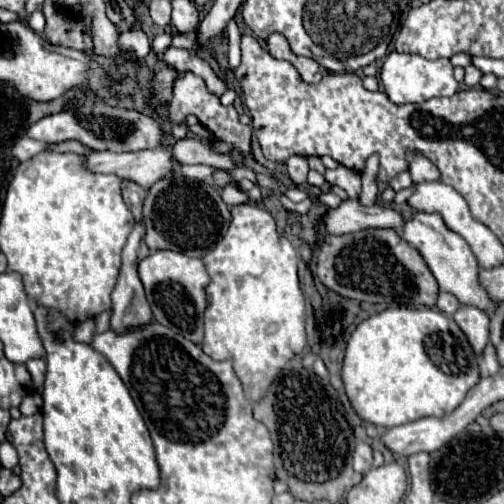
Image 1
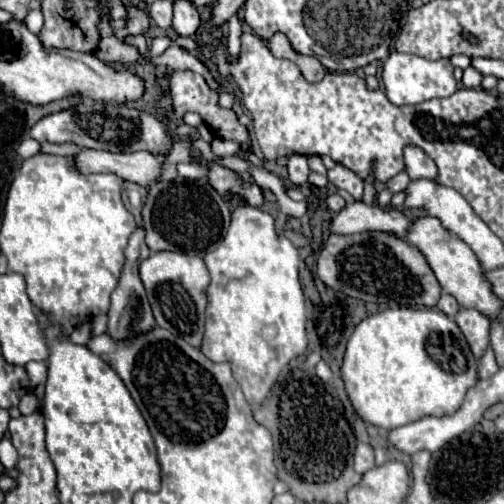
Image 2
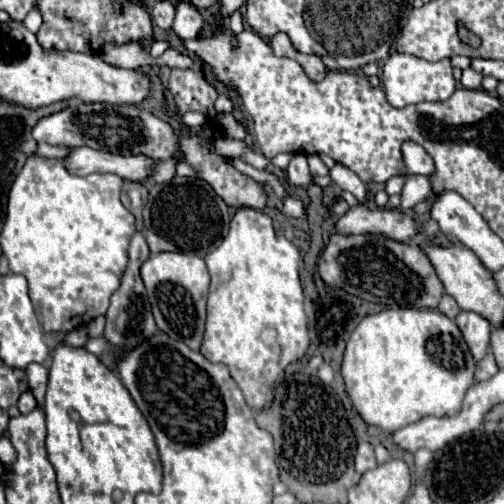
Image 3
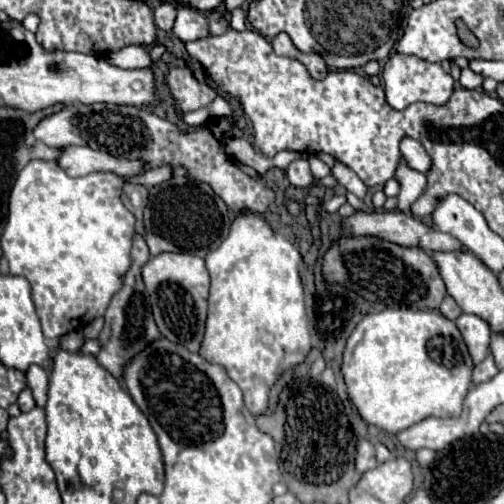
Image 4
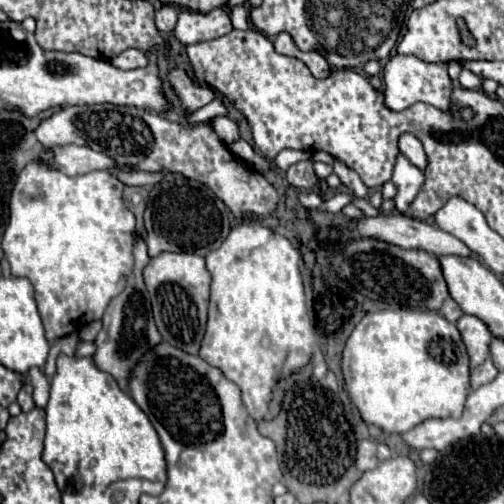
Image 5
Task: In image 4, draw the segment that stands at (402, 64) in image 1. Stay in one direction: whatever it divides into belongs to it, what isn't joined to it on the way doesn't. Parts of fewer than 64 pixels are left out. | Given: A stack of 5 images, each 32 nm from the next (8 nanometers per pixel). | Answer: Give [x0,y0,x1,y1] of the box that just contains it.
[382,54,454,110]

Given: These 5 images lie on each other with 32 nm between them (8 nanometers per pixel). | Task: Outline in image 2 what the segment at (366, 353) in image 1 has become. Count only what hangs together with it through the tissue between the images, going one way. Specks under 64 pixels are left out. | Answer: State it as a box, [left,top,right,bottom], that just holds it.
[342,308,478,430]

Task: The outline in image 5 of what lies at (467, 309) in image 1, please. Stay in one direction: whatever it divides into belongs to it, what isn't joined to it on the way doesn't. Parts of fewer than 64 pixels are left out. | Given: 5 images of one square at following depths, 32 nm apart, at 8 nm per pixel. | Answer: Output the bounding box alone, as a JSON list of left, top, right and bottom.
[456,316,492,370]

